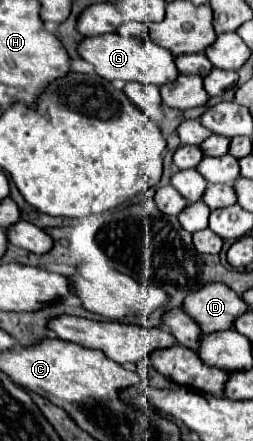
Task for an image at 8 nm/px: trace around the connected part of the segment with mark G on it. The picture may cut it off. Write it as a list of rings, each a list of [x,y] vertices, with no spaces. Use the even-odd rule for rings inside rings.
[[[102,34],[94,38],[84,38],[82,44],[78,46],[78,52],[86,62],[94,66],[96,74],[106,80],[124,80],[124,82],[142,82],[142,84],[162,86],[162,84],[174,82],[180,76],[170,50],[150,40],[146,40],[146,46],[142,46],[136,40],[122,38],[118,34]]]

